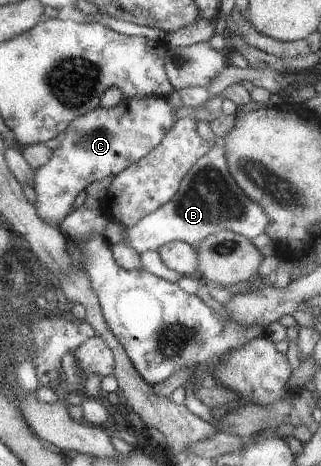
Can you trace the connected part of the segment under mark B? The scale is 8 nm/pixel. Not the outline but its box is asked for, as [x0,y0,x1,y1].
[124,137,270,255]

